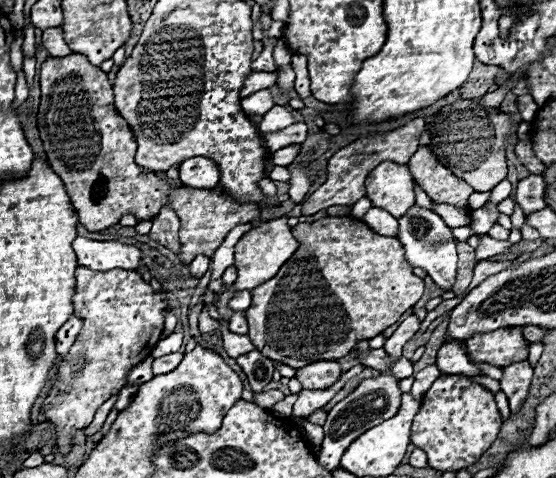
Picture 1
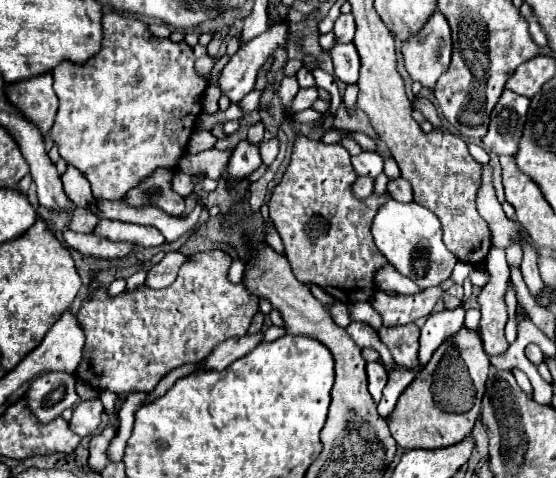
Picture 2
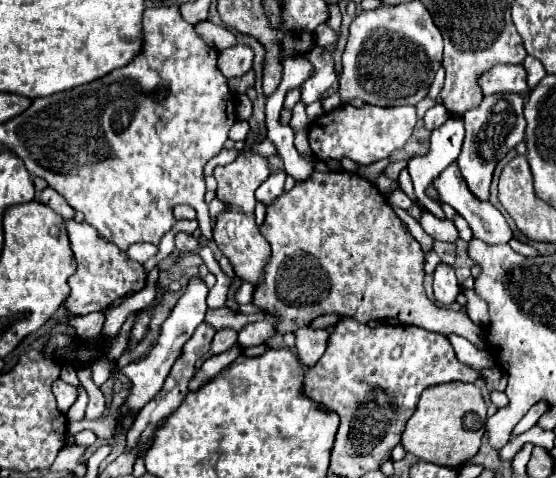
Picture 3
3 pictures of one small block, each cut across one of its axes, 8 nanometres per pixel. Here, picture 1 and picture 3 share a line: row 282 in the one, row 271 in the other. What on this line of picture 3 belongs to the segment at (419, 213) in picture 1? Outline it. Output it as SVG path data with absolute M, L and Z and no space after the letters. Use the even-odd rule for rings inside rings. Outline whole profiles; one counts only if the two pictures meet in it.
M440 264L434 272L434 298L440 304L452 304L458 296L458 280L448 264Z

